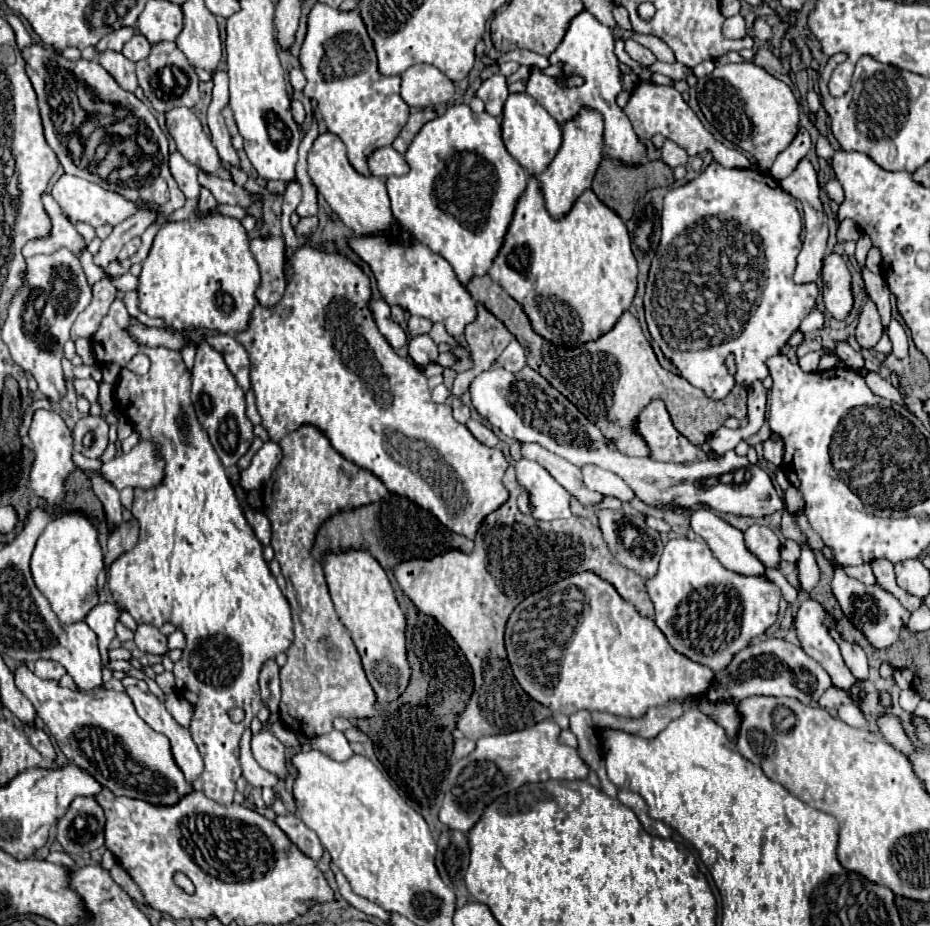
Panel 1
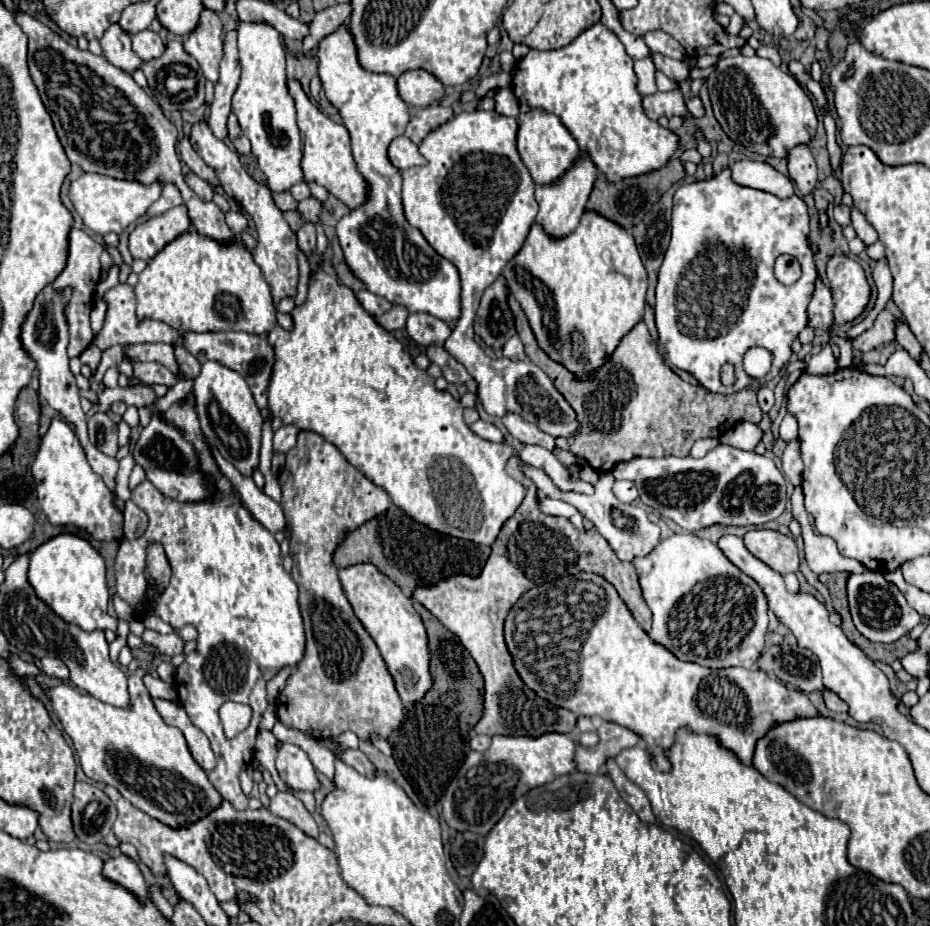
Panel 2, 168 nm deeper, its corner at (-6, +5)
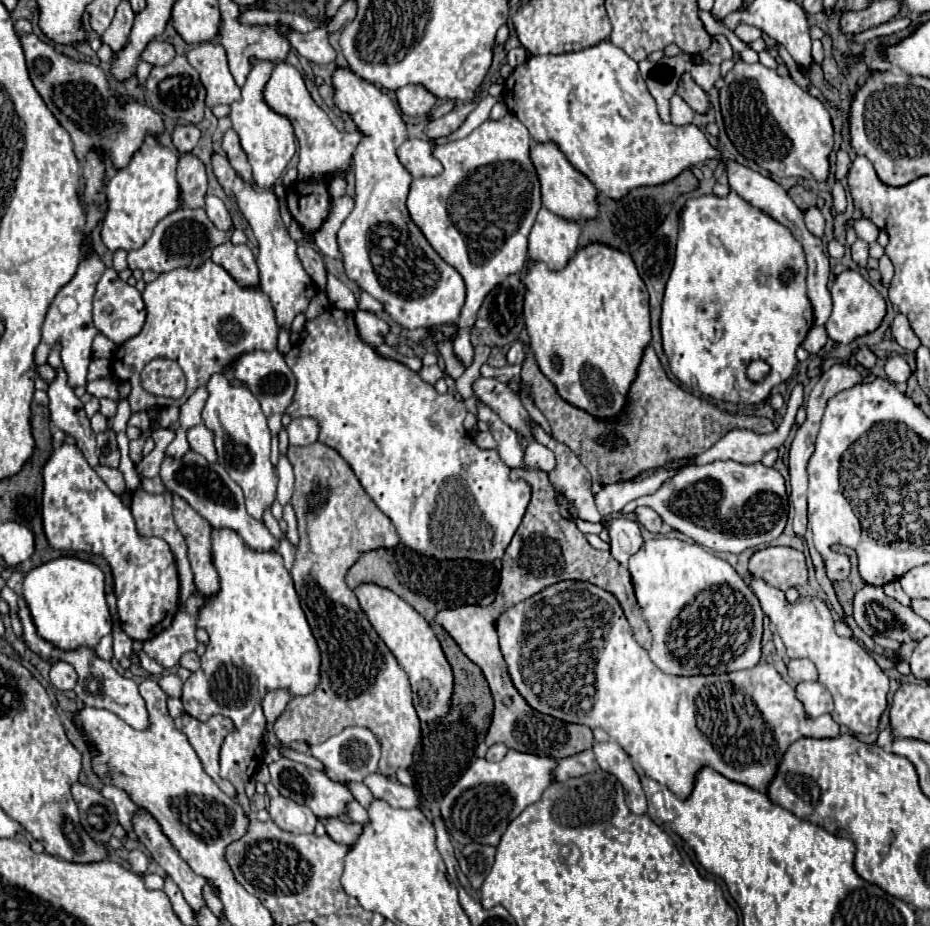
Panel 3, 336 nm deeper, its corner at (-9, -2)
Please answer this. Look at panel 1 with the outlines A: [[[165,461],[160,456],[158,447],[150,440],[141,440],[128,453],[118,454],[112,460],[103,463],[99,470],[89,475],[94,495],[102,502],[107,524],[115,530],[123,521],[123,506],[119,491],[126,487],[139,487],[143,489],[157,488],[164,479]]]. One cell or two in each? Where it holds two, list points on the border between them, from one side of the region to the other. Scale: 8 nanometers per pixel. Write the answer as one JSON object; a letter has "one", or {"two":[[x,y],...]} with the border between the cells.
{"A":{"two":[[99,470],[101,475],[119,490]]}}

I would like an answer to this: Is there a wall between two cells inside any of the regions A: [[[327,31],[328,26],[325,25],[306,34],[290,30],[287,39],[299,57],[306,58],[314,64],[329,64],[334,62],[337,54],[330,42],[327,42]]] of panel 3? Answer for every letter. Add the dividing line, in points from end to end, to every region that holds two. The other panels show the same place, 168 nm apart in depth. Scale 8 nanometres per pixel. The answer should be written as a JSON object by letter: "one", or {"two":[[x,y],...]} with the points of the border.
{"A":"one"}

